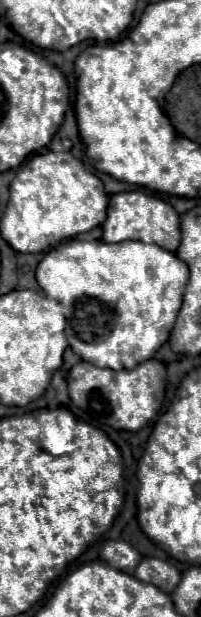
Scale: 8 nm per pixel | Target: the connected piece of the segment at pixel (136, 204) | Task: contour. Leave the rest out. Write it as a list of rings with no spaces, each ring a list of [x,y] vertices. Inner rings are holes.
[[[140,189],[113,194],[109,200],[107,220],[103,222],[103,240],[105,242],[125,242],[139,240],[147,244],[157,244],[169,252],[175,252],[181,240],[180,216],[175,208],[161,198],[145,193]]]

